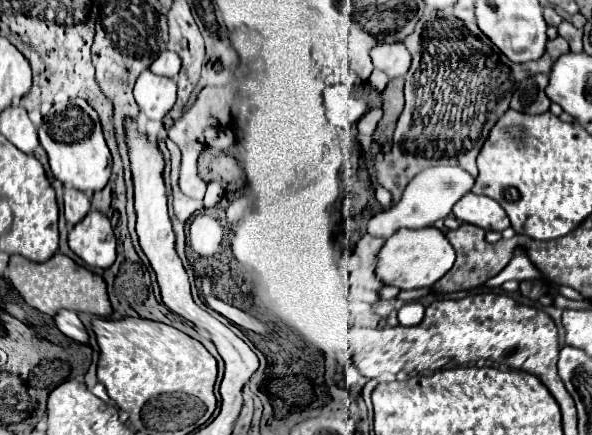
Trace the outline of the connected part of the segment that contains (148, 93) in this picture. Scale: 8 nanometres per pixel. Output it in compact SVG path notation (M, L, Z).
M141 72L135 82L135 100L139 110L155 122L161 122L163 116L173 108L177 84L167 76L157 76L153 72Z

